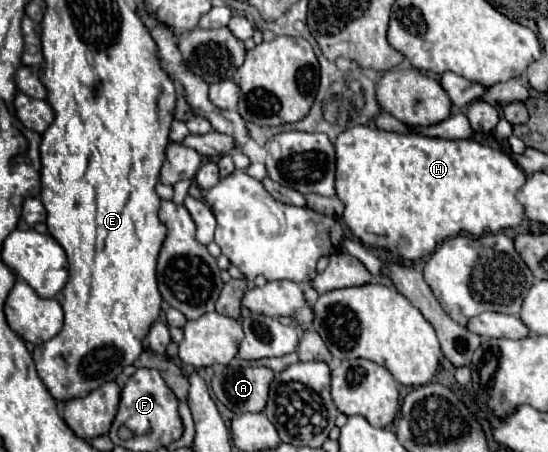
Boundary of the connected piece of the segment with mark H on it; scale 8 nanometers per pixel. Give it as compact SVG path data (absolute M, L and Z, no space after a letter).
M354 126L344 130L336 142L336 194L344 204L344 214L342 220L346 222L346 226L352 230L352 234L364 244L364 246L380 246L390 250L398 260L402 262L412 262L418 260L426 254L432 254L434 248L440 244L440 240L454 236L458 232L470 232L474 236L482 236L484 232L498 232L504 228L514 228L522 222L524 218L524 206L516 200L516 192L518 188L524 186L526 174L522 172L522 168L502 150L480 144L476 140L444 140L444 138L426 138L420 134L400 134L400 132L386 132L374 126Z

